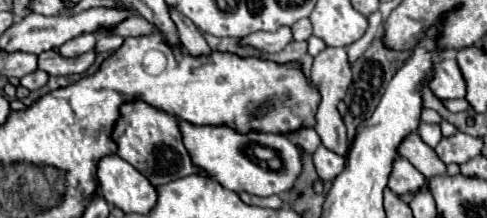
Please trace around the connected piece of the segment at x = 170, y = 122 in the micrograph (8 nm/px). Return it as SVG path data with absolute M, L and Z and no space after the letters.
M142 101L122 105L120 119L114 127L112 137L118 143L118 155L124 161L128 161L130 165L134 165L138 171L142 171L142 175L146 175L158 187L166 185L174 179L188 177L188 175L202 175L202 177L210 179L210 175L204 169L200 169L198 165L192 163L192 159L182 143L182 131L180 131L178 119L164 111L154 109Z

